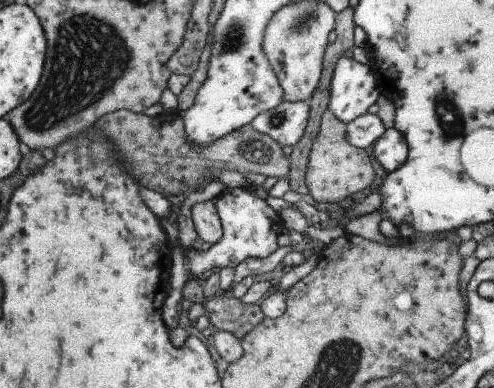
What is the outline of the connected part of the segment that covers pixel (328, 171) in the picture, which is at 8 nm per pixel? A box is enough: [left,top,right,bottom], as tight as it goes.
[305,109,374,204]

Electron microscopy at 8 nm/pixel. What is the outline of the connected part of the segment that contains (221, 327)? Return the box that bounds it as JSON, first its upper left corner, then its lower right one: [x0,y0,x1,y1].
[205,292,265,340]

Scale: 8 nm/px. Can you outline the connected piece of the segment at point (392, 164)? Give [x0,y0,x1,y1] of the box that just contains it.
[374,129,409,173]

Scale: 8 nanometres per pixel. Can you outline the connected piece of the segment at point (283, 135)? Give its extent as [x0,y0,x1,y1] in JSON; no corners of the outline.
[250,101,311,146]

